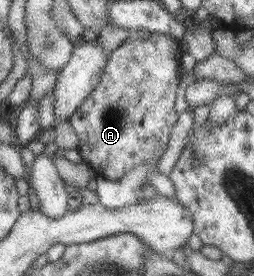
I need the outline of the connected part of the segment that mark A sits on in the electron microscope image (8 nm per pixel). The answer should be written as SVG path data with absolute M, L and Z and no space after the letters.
M170 34L152 35L149 39L133 36L122 48L110 53L111 62L103 81L69 121L80 136L81 154L98 175L120 180L143 163L159 163L167 153L181 117L176 111L176 99L180 91L180 63L184 54L181 39Z

